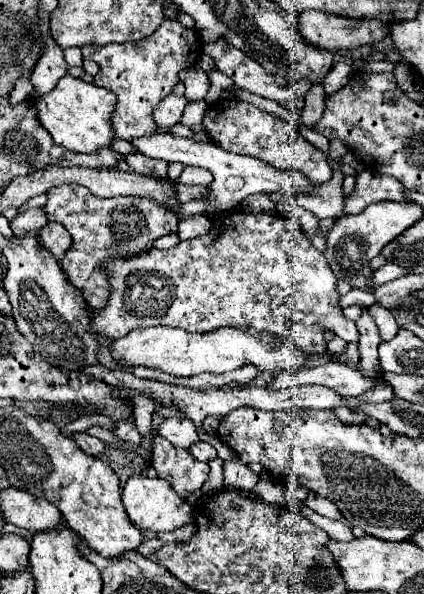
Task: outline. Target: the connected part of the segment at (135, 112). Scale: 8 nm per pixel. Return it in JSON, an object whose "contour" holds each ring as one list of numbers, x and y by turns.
{"contour":[[164,20,160,28,138,42,108,44,108,46,82,46,82,56,100,64,100,72,94,76,94,84,114,92,118,106,114,110,114,130,118,138,136,140,158,132,152,112,162,98,172,94,180,82,180,72,194,66,200,58,202,42,194,28,184,28,176,20]]}

